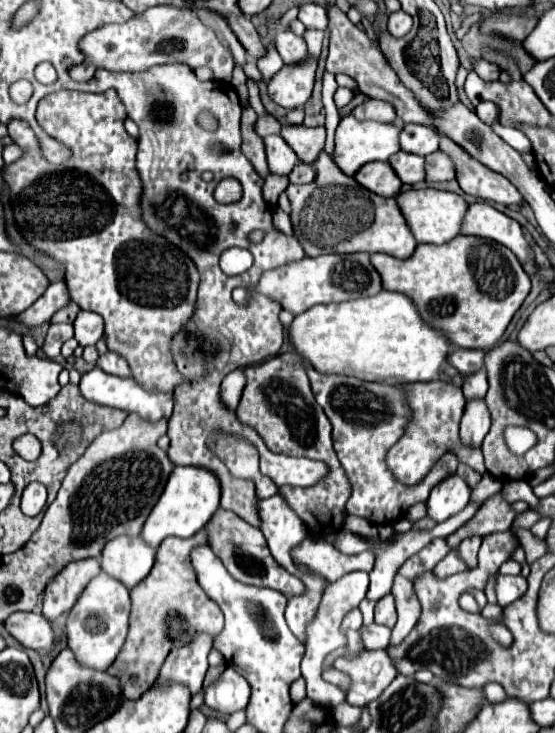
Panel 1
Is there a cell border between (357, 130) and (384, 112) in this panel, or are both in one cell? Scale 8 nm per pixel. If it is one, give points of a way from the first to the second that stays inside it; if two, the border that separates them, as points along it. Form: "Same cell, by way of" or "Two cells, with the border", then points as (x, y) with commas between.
Two cells, with the border (351, 114), (358, 121), (375, 121), (378, 123), (385, 124), (395, 123), (398, 121)

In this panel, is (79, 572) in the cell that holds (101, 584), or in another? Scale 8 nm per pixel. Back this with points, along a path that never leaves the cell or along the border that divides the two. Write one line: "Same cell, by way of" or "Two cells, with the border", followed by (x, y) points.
Two cells, with the border (65, 616), (72, 610), (86, 585), (101, 572)

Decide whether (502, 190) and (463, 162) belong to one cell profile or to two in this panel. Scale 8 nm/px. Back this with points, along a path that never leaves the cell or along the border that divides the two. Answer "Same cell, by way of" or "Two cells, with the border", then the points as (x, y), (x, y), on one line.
Same cell, by way of (491, 191), (484, 175)

